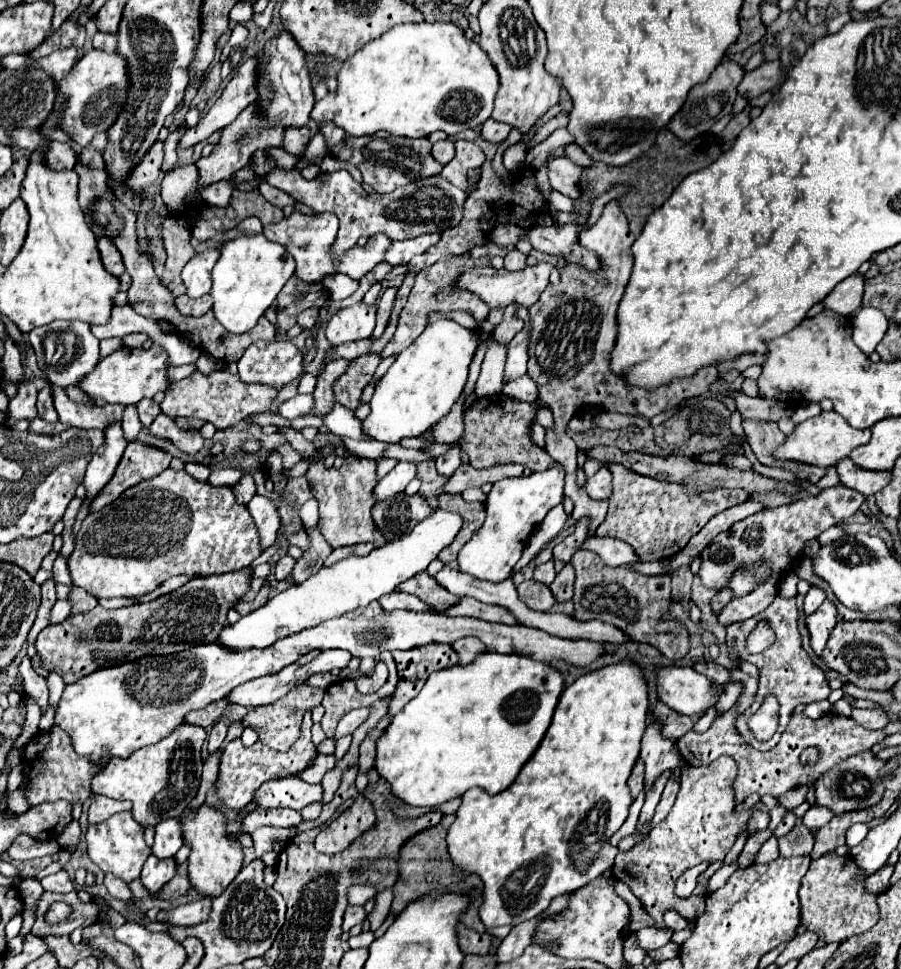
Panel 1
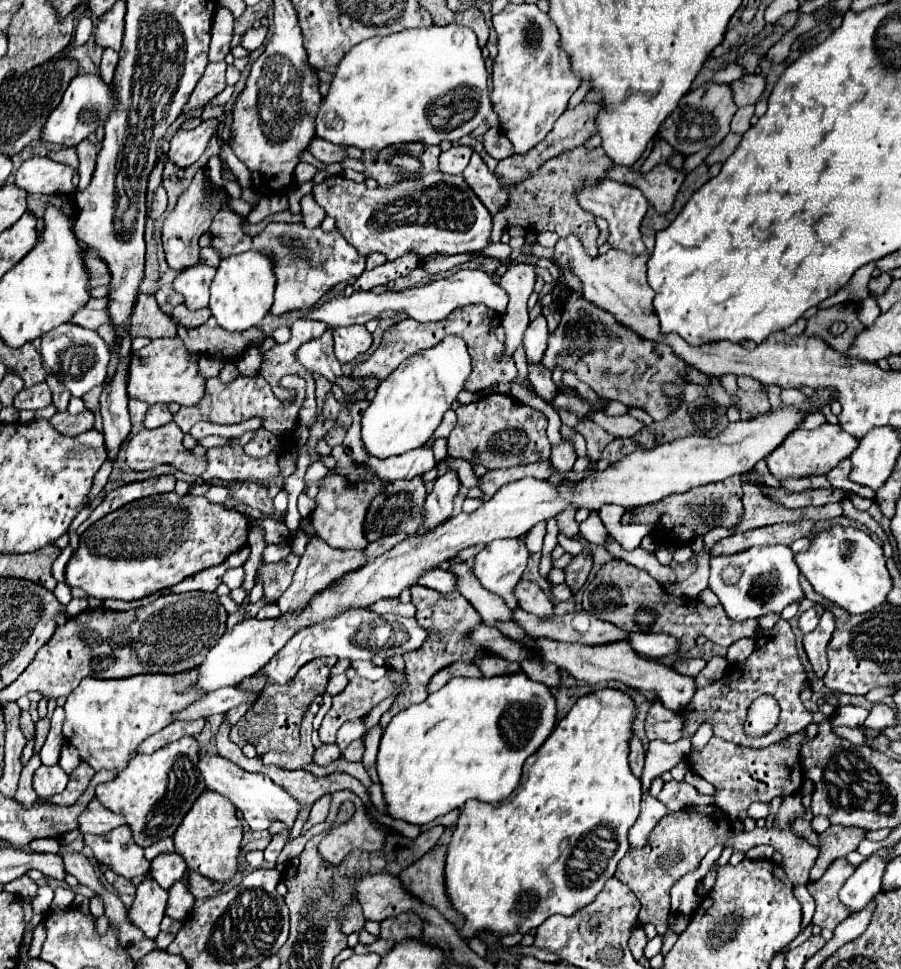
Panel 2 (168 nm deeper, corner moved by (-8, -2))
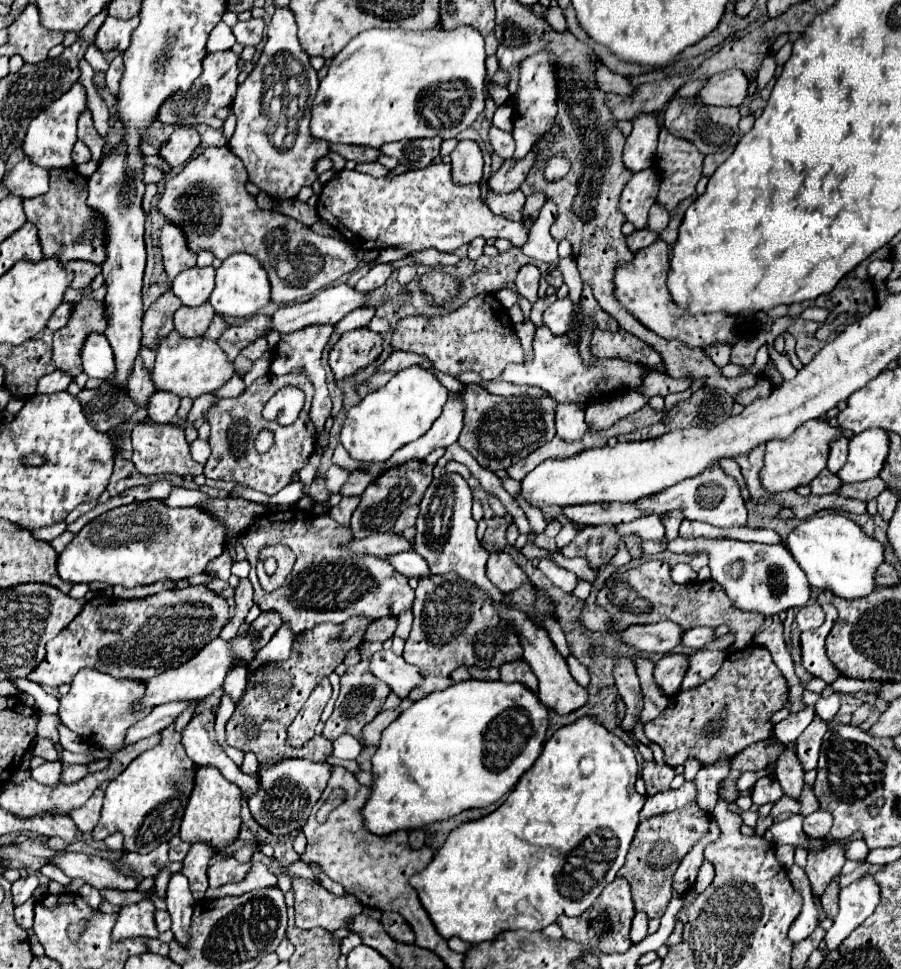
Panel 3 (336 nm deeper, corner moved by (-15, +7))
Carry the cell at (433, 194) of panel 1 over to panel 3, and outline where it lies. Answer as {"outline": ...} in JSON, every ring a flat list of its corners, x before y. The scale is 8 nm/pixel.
{"outline":[[448,164,410,170,390,180,360,174,356,170,342,170,324,184,316,212,322,222,340,230,356,250,404,246,408,252,422,252,428,248,454,252,462,244,470,244,476,236,506,238,516,244,516,248,522,248,528,240,524,222,504,220,486,208,478,184,452,184]]}

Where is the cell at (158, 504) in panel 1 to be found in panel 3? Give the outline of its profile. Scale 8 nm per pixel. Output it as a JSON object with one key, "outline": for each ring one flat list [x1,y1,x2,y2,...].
{"outline":[[150,500,104,512,86,524,56,560,64,582,108,582,124,588,154,584,158,580,184,580,202,574,206,564,222,554,226,530,208,512,192,508,170,508]]}

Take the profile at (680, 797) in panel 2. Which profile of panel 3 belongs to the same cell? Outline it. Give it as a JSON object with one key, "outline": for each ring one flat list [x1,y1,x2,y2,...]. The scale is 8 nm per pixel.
{"outline":[[644,760,642,778,644,778,644,784,646,784,646,794,654,796,658,792,668,790,668,786,670,786,670,782,674,778,674,770,668,768,668,766,662,766,658,762,654,764,654,762]]}

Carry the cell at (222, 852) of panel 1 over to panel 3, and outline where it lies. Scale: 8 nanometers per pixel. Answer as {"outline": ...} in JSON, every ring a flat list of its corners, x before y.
{"outline":[[198,766,194,776,194,790,190,794,180,824,180,838,188,844,204,842,216,848,228,848,230,844,234,844,240,832,240,802,242,792,236,784,224,780,212,766]]}

